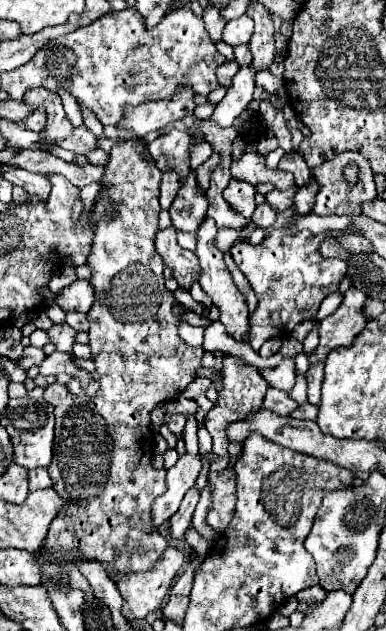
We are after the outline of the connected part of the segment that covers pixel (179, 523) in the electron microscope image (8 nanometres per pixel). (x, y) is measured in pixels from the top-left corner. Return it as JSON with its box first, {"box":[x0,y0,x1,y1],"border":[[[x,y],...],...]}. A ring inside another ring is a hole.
{"box":[170,487,200,541],"border":[[[192,487],[192,489],[184,495],[184,501],[182,501],[180,509],[178,509],[178,511],[172,515],[172,519],[170,519],[170,523],[172,523],[170,533],[172,533],[174,539],[180,541],[180,539],[184,537],[186,529],[192,525],[192,513],[194,513],[194,509],[196,509],[198,499],[200,499],[200,493],[198,493],[196,487]]]}

